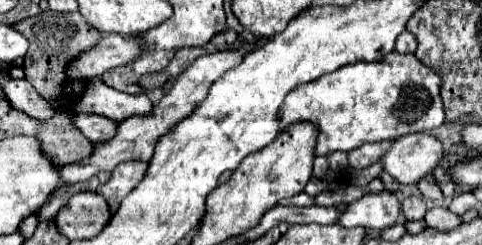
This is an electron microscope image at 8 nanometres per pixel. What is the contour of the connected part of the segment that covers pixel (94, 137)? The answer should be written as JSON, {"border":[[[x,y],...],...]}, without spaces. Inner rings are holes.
{"border":[[[74,113],[72,121],[74,121],[74,125],[78,125],[78,129],[84,133],[84,137],[90,139],[92,143],[110,139],[114,135],[114,127],[116,127],[116,121],[102,117],[102,115],[90,115],[90,113]]]}

